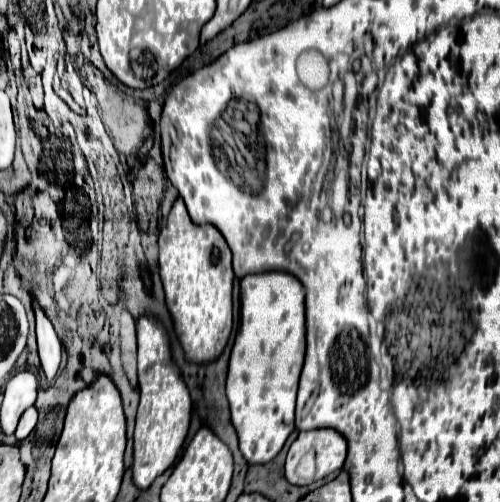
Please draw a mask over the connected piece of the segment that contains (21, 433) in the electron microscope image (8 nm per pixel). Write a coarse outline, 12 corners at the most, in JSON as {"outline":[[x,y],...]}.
{"outline":[[36,407],[24,411],[16,439],[26,439],[32,433],[36,419],[38,419]]}

